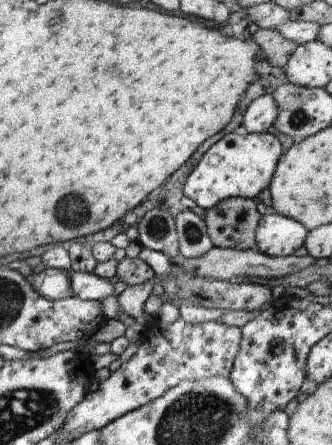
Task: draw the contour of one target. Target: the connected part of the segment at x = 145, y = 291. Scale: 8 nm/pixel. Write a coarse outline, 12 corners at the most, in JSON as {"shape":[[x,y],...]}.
{"shape":[[155,276],[129,286],[116,297],[120,311],[142,328],[151,319],[143,312]]}

